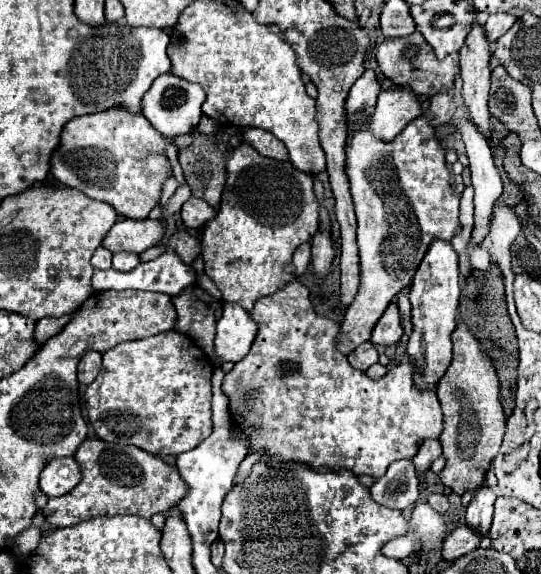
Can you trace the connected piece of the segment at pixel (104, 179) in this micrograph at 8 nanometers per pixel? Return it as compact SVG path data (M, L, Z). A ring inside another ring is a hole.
M123 107L71 119L61 133L59 149L51 155L51 173L57 181L67 187L79 189L91 199L111 203L119 215L131 219L147 219L149 211L159 205L161 185L167 179L169 171L171 165L165 155L163 135L159 135L159 131L155 131L143 115L133 115Z

